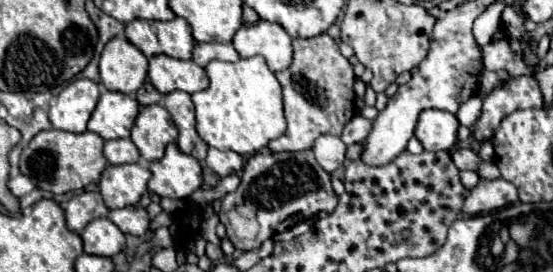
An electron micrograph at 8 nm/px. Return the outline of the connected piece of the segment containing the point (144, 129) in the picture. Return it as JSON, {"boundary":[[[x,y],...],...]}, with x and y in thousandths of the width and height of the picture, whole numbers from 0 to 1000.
{"boundary":[[[266,386],[251,401],[244,460],[237,474],[237,518],[266,592],[295,577],[298,540],[320,511],[320,467],[306,408],[291,386]]]}

